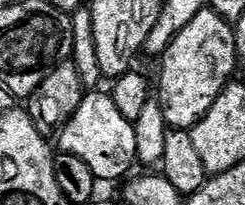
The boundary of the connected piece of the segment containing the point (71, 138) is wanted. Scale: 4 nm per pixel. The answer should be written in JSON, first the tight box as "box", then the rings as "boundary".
{"box":[56,90,138,181],"boundary":[[[90,90],[83,95],[80,106],[76,106],[76,114],[72,114],[72,118],[62,127],[56,137],[56,143],[61,151],[86,163],[88,170],[92,170],[95,181],[121,181],[131,175],[130,167],[138,160],[136,130],[134,121],[120,114],[113,95],[109,91],[102,91]]]}

